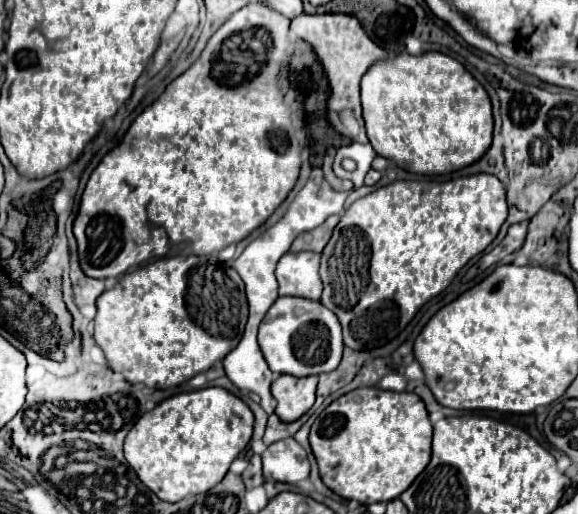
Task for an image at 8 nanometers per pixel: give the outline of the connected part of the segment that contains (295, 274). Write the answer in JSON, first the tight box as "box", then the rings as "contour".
{"box":[276,253,322,301],"contour":[[[284,253],[276,267],[280,295],[294,295],[318,301],[322,295],[318,265],[318,253]]]}

